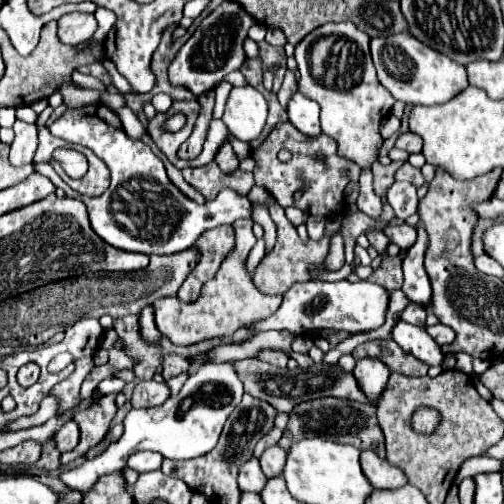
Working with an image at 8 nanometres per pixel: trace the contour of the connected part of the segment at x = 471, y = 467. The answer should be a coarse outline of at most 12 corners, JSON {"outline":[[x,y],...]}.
{"outline":[[487,456],[467,458],[459,478],[499,472],[501,460]]}

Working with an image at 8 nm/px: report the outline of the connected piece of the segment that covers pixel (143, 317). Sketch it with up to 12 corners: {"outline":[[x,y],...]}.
{"outline":[[153,306],[139,312],[139,334],[147,344],[159,344],[161,332]]}

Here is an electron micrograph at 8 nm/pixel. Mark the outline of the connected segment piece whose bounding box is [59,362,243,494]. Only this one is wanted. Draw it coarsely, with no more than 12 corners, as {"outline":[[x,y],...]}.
{"outline":[[205,364],[179,394],[131,410],[105,452],[61,472],[85,494],[139,450],[189,460],[215,448],[241,402],[233,364]]}

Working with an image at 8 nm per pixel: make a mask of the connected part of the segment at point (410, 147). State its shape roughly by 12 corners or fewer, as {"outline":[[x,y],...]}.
{"outline":[[410,131],[400,135],[395,147],[409,154],[420,152],[422,138]]}

